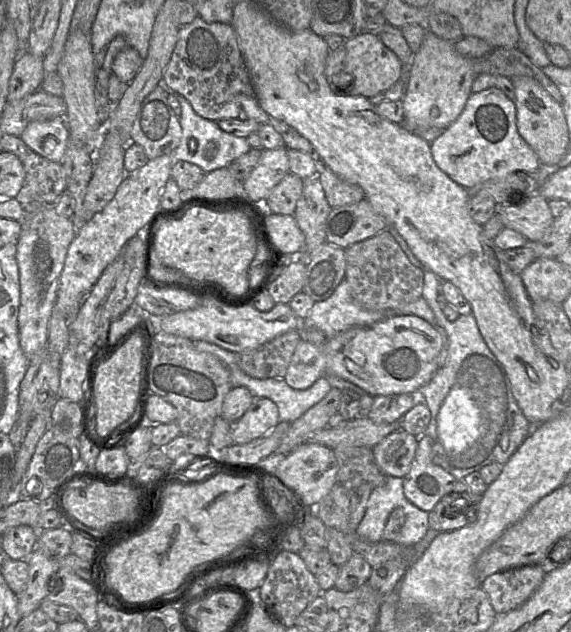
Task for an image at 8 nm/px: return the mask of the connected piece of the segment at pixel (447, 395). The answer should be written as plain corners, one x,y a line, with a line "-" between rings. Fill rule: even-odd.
393,228
386,229
399,244
409,261
424,274
424,286
422,298
432,309
437,324
441,326
448,339
448,353
445,362
438,368
432,379
417,392
417,399
422,400
430,410
430,422
425,431
432,440
432,461
435,465
453,475
457,481
479,471
489,464
504,465
531,433
532,425
519,408
507,378
506,371
501,362
490,351
483,340
476,319
472,314
460,315
455,321
449,321
437,303
437,295
440,292
439,277
425,267
411,252
405,240

